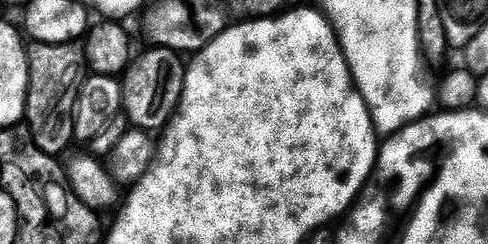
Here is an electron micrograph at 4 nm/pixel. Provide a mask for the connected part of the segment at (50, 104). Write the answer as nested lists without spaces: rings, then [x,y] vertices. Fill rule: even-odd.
[[[34,44],[31,49],[29,63],[29,90],[25,100],[25,119],[29,134],[33,136],[33,144],[38,145],[42,153],[61,155],[68,145],[74,144],[73,140],[73,112],[77,102],[77,91],[87,73],[86,53],[80,44],[68,45],[43,45]]]

